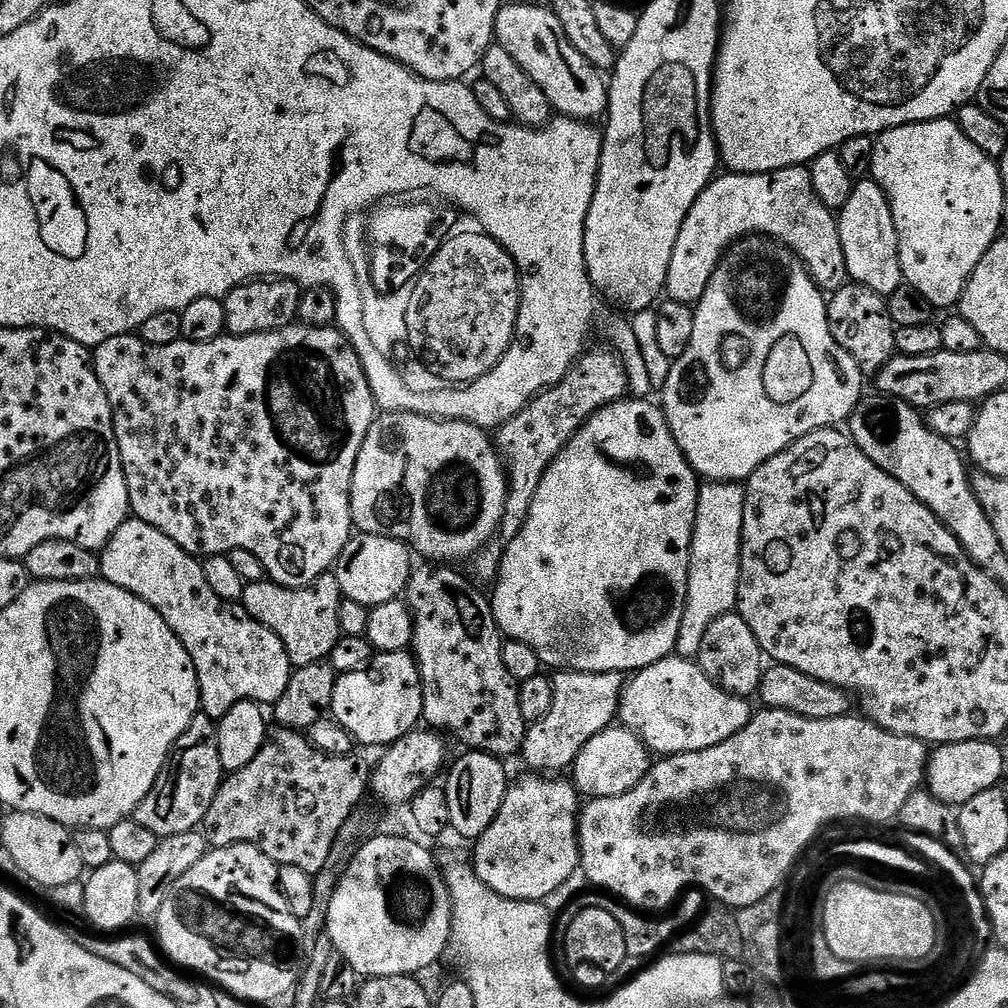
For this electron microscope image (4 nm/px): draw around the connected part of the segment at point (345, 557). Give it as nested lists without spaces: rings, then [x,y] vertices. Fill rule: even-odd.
[[[365,532],[353,535],[334,565],[341,597],[345,601],[353,600],[356,604],[365,604],[365,609],[368,610],[403,597],[404,587],[412,576],[412,560],[414,561],[413,553],[400,540]]]

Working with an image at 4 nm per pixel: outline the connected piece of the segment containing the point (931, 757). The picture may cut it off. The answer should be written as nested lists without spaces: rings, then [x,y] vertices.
[[[971,740],[933,747],[928,753],[922,779],[927,793],[944,806],[963,806],[970,798],[982,794],[982,790],[997,787],[1004,776],[1004,752],[1000,746],[991,740]]]

